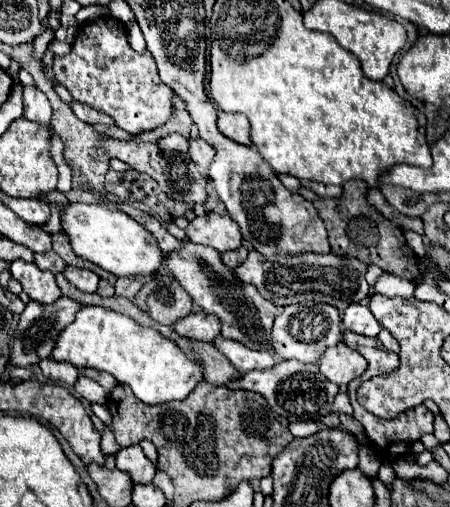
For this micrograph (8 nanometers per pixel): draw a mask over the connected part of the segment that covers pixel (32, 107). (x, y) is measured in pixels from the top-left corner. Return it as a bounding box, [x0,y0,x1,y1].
[24,86,52,126]

